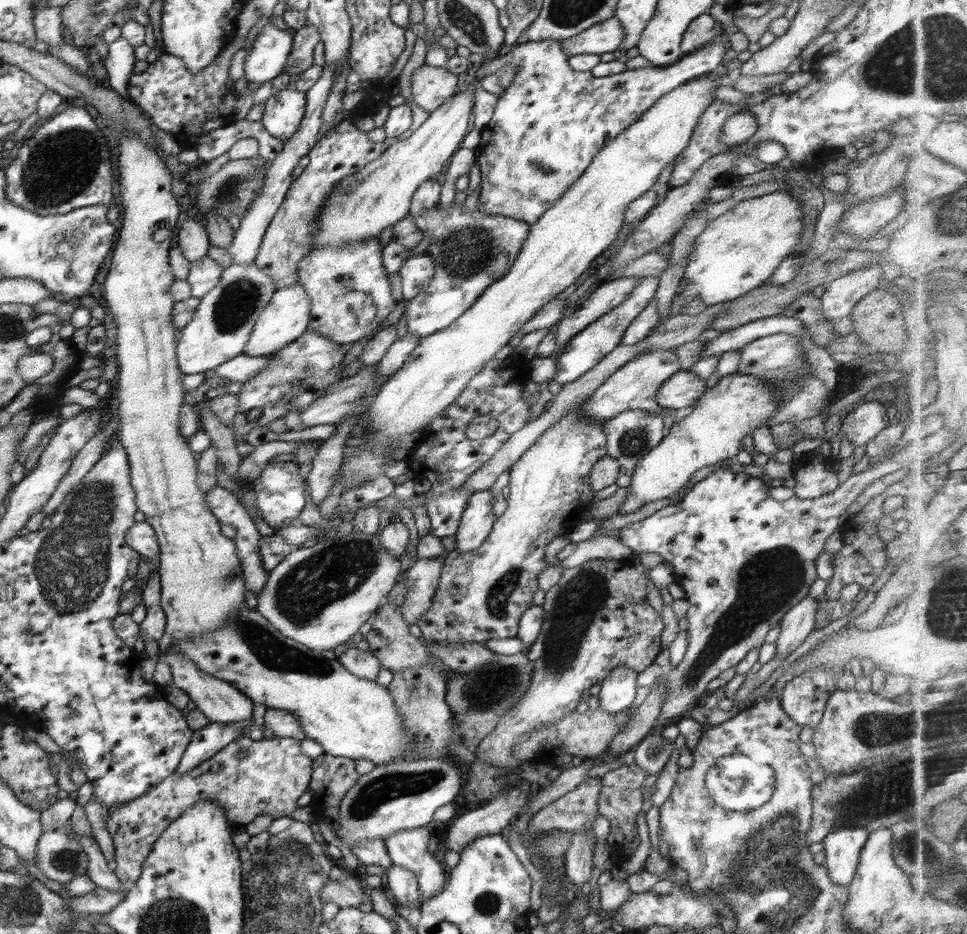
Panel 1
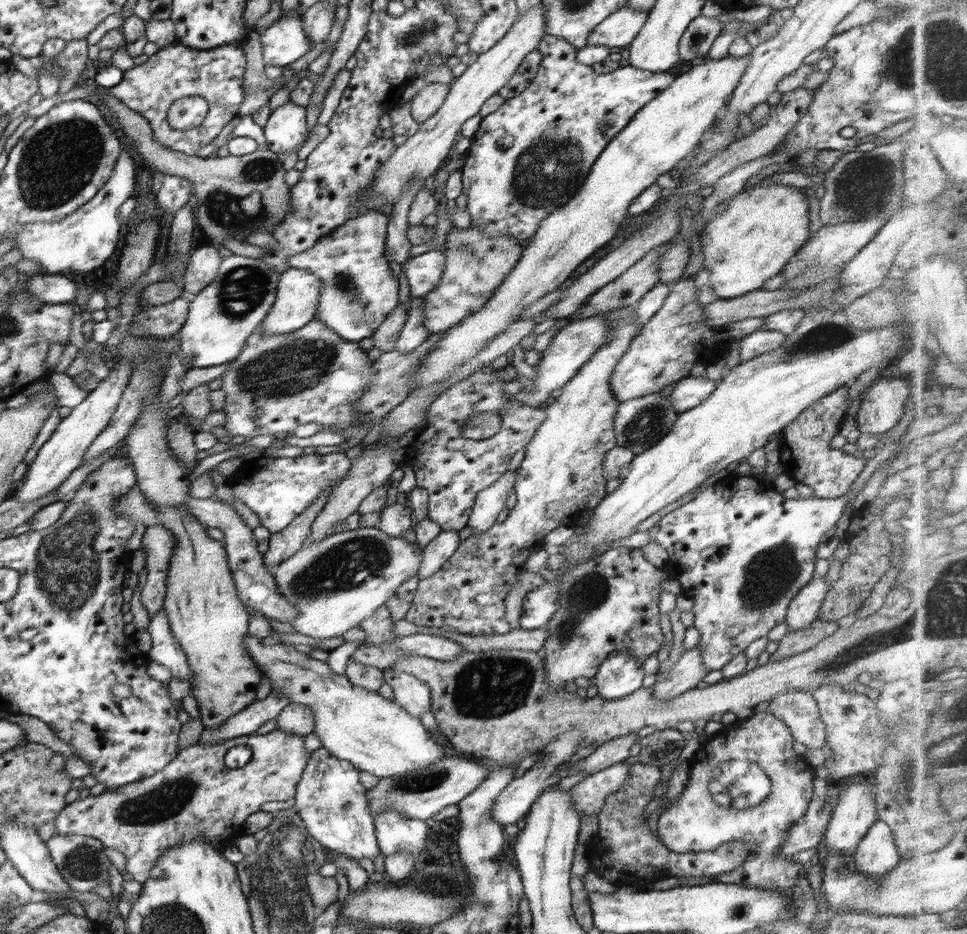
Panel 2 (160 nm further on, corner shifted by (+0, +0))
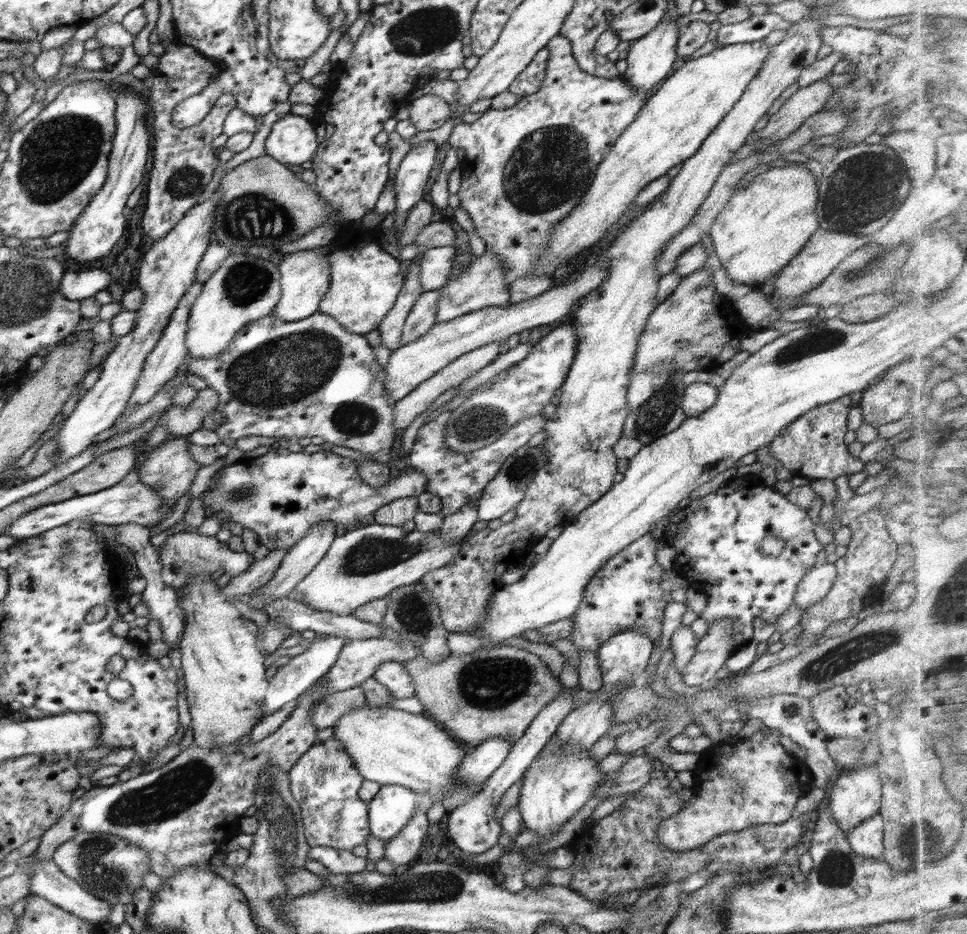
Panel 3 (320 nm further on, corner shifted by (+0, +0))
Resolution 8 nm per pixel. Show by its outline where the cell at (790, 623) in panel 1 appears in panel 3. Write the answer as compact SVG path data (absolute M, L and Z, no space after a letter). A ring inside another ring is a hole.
M819 562L814 565L798 583L794 603L802 611L824 598L836 578L835 563Z

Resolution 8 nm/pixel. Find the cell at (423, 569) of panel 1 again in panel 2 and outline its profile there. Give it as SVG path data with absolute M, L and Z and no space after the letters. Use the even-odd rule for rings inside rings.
M458 529L441 530L425 547L419 566L418 578L432 577L440 567L448 561L459 547L460 535Z

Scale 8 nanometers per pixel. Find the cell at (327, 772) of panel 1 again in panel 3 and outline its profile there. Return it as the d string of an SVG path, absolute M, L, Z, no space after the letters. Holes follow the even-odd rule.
M338 738L316 742L287 772L293 797L298 802L305 827L306 842L311 846L329 846L351 851L366 844L371 835L368 805L360 798L364 777L356 770Z

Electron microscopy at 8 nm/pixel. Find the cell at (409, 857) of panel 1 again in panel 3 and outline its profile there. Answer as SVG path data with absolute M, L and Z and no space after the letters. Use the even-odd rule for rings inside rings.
M381 785L368 804L371 835L387 842L394 838L414 818L417 797L405 786Z

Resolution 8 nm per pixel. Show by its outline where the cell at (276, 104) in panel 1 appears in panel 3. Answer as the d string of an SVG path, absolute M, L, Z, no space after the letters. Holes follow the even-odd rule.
M298 114L278 119L265 141L265 153L287 167L312 160L318 150L315 122Z

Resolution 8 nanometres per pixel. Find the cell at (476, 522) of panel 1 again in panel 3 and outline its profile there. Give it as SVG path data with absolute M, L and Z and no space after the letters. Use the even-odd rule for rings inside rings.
M520 446L508 457L501 466L500 472L496 474L496 478L485 486L482 496L477 500L477 515L479 520L490 521L494 518L500 518L506 514L508 510L514 510L525 497L528 483L532 481L534 475L540 469L546 466L548 455L545 453L544 447L538 446Z

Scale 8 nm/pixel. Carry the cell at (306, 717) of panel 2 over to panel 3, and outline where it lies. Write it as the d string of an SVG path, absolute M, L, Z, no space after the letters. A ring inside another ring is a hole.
M355 687L331 693L312 707L312 726L316 726L318 730L334 727L338 719L350 711L360 711L365 705L366 696L362 688Z

